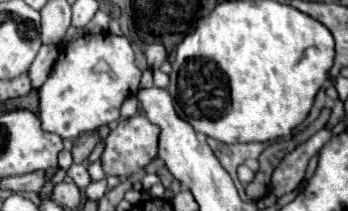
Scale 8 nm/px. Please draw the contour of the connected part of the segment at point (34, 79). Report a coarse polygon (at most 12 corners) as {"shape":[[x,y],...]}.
{"shape":[[42,46],[28,70],[32,88],[44,84],[58,48]]}

